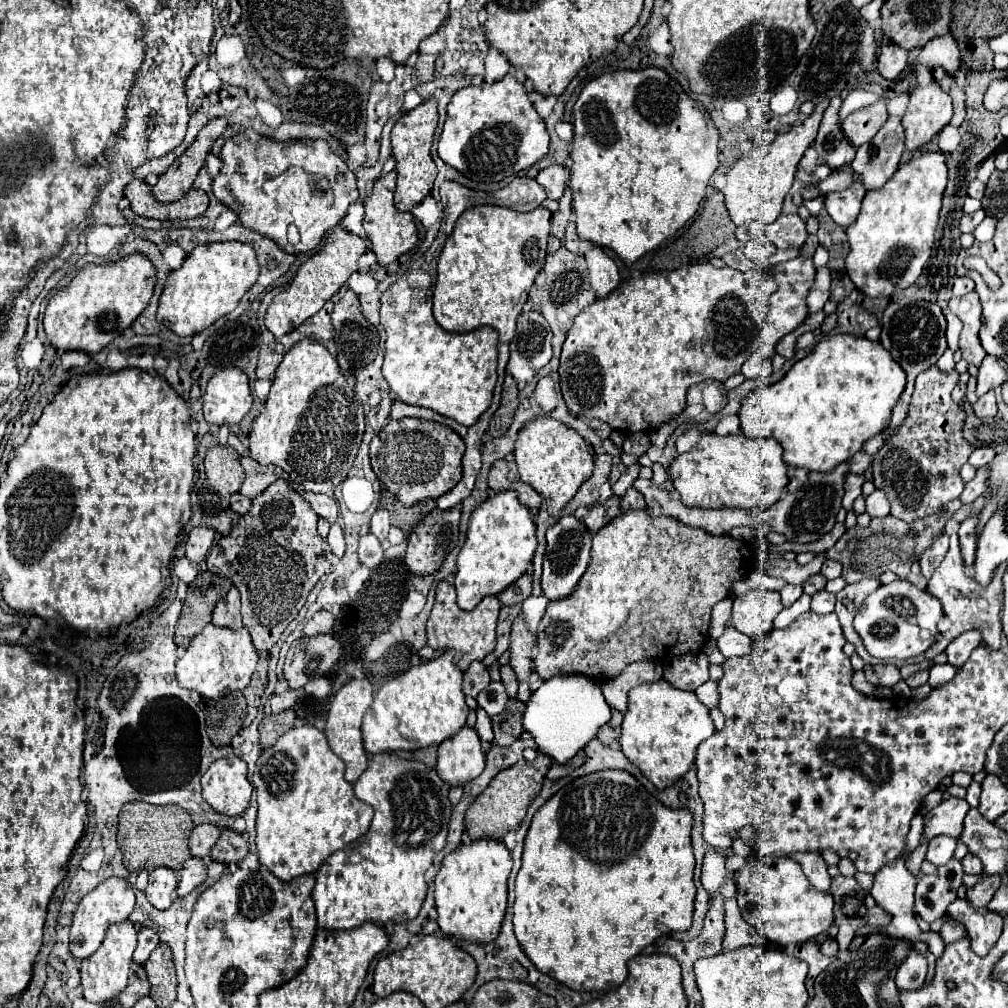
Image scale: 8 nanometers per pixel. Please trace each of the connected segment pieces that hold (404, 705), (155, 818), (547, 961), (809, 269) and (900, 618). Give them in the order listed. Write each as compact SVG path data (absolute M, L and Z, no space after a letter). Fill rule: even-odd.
M448 649L436 659L428 659L406 673L386 681L362 719L362 741L368 753L412 751L438 745L458 733L468 717L468 705L462 693L462 671L454 663L454 651Z
M144 801L126 803L120 811L120 823L118 823L118 847L124 855L124 865L130 871L150 871L154 867L170 867L180 869L182 863L190 857L188 851L188 835L192 831L194 823L190 815L178 807L178 805L150 805Z
M606 769L590 775L576 777L568 785L564 785L560 791L556 791L534 815L532 825L526 833L524 841L524 855L522 855L522 867L516 875L516 901L514 901L514 933L518 937L518 943L522 945L524 953L530 957L530 961L540 969L542 973L554 977L556 981L564 983L566 987L574 991L594 991L594 989L614 989L622 985L628 977L626 963L634 955L638 955L646 945L652 945L660 935L668 935L672 931L686 931L692 923L692 911L694 911L694 897L696 887L692 881L694 871L694 855L692 855L692 843L690 843L690 829L692 829L692 813L688 809L666 809L656 797L652 797L644 785L632 777L628 771L622 773L620 769Z
M796 257L796 259L790 259L790 281L788 283L782 283L778 279L778 273L770 271L768 273L758 273L758 271L736 271L736 269L730 269L730 267L722 267L722 269L716 269L714 265L710 265L709 262L705 263L691 263L684 265L673 271L652 272L642 279L630 279L630 281L622 281L618 285L618 289L614 289L614 293L602 297L602 299L596 299L594 303L590 303L572 323L570 331L568 331L568 337L564 341L564 347L562 347L562 357L560 357L560 387L562 387L562 395L564 395L564 401L570 409L570 413L578 415L578 413L584 413L586 417L590 419L600 419L600 421L606 421L612 429L616 431L622 431L622 433L638 433L638 431L652 431L656 427L660 427L660 423L664 423L668 417L676 415L676 413L682 413L682 409L686 407L686 391L688 387L700 383L700 381L706 381L706 379L714 379L714 381L720 381L724 383L730 375L738 373L742 363L760 347L768 347L770 351L776 347L776 343L792 333L794 329L798 329L806 317L808 317L808 309L806 309L806 293L814 281L814 267L812 267L812 259L810 257ZM764 279L770 279L776 283L776 291L774 293L768 293L768 291L762 291L762 281Z
M894 581L874 591L854 619L854 629L862 637L864 647L876 659L910 659L922 655L938 635L936 623L942 617L942 603L928 591L916 589L908 581Z

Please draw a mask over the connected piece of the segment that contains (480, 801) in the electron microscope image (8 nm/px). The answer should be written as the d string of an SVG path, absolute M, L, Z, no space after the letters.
M538 753L538 757L534 761L524 761L524 763L512 765L510 769L504 769L502 773L498 773L490 781L488 789L482 795L478 795L474 799L474 803L470 805L470 809L466 811L466 831L470 833L472 841L476 841L480 837L502 839L512 827L520 825L526 817L528 805L540 793L542 781L544 781L550 765L552 765L550 757L546 757L544 753Z

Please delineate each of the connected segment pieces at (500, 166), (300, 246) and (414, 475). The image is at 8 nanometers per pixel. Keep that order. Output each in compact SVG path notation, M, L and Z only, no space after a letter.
M506 75L496 83L468 85L454 95L438 139L438 155L468 179L490 183L534 165L548 153L548 145L544 119L538 117L524 85L514 75Z
M244 131L224 143L220 159L224 165L212 183L214 197L236 211L246 229L270 237L290 255L316 249L324 233L334 229L348 205L358 199L354 171L330 151L326 141L274 143L254 131Z
M390 419L388 425L370 443L370 463L372 463L376 477L406 507L410 507L412 503L418 503L422 499L428 499L428 497L438 499L440 495L450 491L462 477L462 463L460 463L462 455L464 455L464 441L456 431L452 431L446 425L424 421L424 419L400 419L400 421Z

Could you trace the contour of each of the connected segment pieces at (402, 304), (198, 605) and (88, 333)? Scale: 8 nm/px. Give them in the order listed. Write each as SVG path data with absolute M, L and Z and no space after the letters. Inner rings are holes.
M434 255L414 261L410 269L382 295L380 323L386 331L382 375L400 401L428 407L462 425L472 425L490 405L496 385L498 333L478 327L470 333L444 331L432 317L432 289L436 281Z
M202 571L190 585L184 599L182 615L176 625L176 645L188 647L188 643L210 623L216 603L232 587L230 579L222 579L210 571Z
M128 255L112 265L86 265L70 285L60 289L46 307L44 333L56 351L98 353L146 309L154 291L154 265L144 255Z

